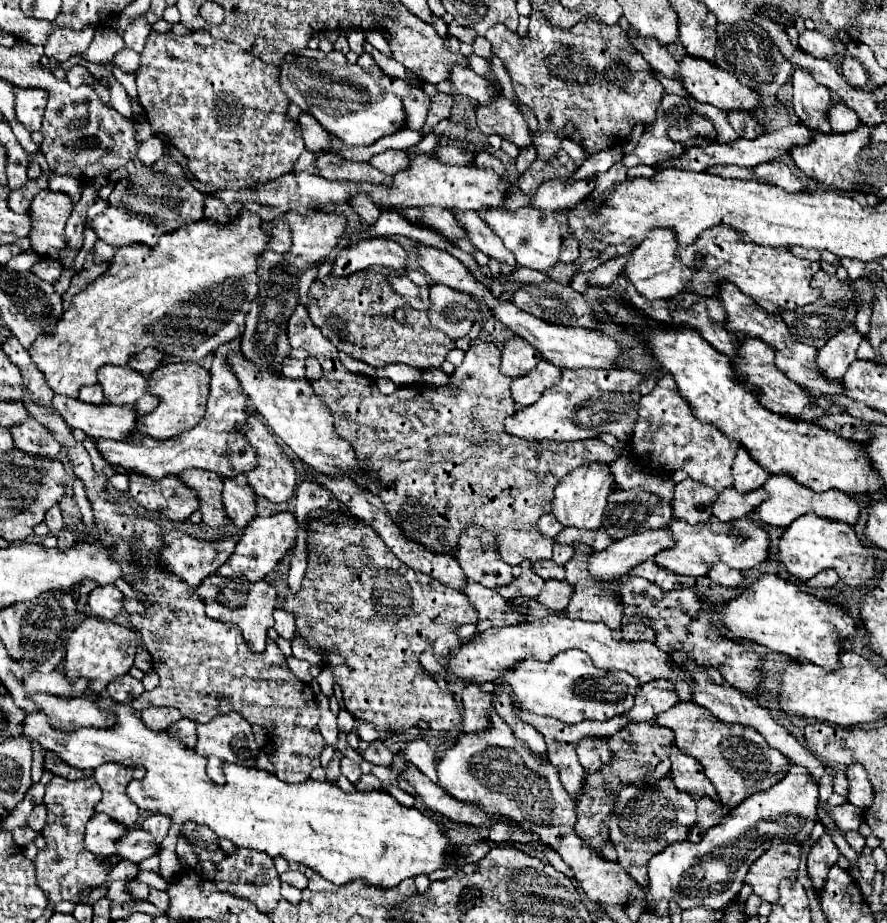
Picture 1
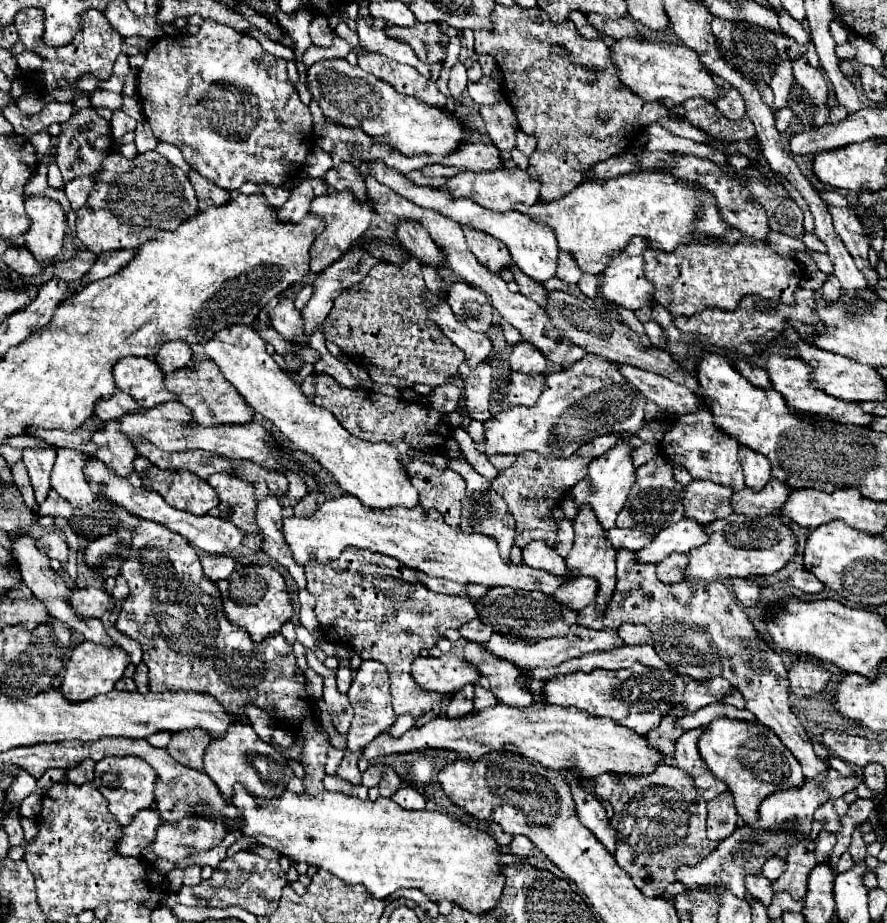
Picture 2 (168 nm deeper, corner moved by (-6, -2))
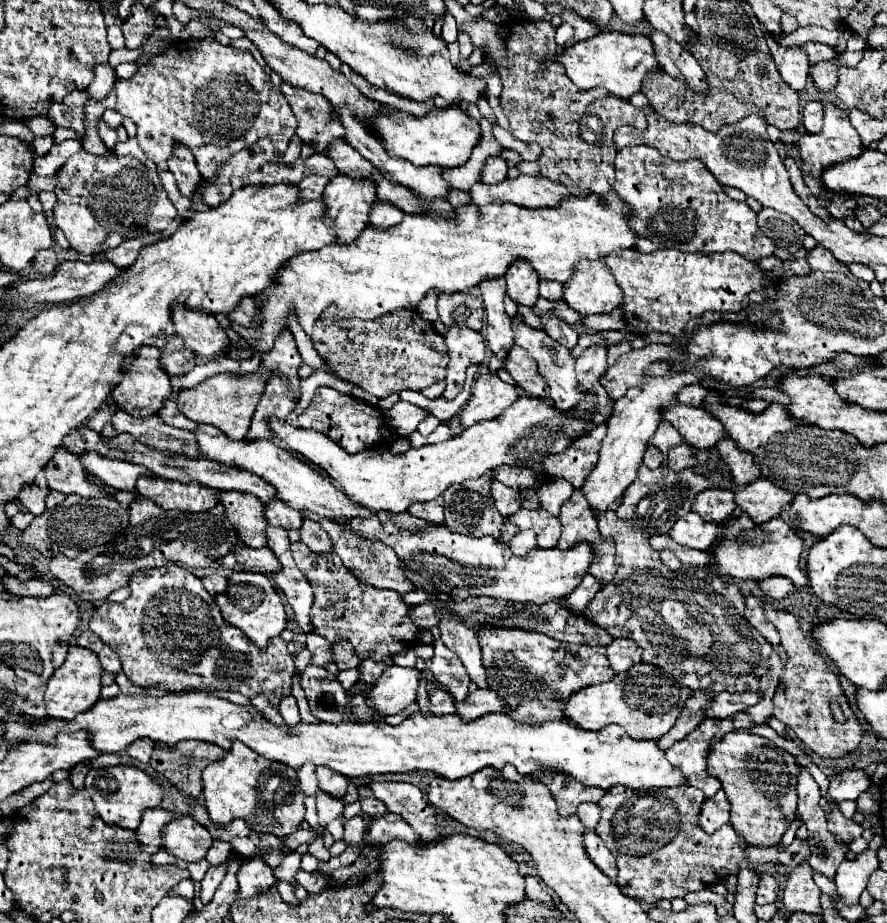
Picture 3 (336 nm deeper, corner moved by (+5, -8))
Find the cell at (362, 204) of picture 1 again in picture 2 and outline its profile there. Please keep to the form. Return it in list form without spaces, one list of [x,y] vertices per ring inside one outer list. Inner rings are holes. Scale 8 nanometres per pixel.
[[[339,164],[339,166],[331,168],[325,174],[325,182],[327,182],[329,190],[335,190],[335,192],[345,192],[347,190],[359,202],[365,202],[367,200],[367,192],[365,192],[365,182],[361,178],[363,176],[351,164]]]

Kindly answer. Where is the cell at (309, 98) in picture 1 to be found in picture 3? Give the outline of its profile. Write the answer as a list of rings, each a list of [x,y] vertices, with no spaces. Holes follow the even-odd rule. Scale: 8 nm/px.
[[[432,108],[426,116],[414,118],[406,112],[392,110],[388,116],[378,116],[370,120],[372,126],[378,128],[382,144],[390,156],[406,158],[414,166],[428,166],[436,164],[442,168],[456,168],[468,162],[472,148],[480,140],[480,126],[474,118],[470,118],[462,108]]]

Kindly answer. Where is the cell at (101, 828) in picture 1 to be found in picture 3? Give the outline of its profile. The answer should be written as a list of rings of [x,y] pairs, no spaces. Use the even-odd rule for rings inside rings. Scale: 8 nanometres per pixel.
[[[146,810],[140,828],[136,830],[138,842],[140,842],[140,850],[148,852],[148,854],[156,854],[160,848],[164,848],[162,844],[162,834],[164,834],[164,826],[172,822],[172,812],[170,810]]]

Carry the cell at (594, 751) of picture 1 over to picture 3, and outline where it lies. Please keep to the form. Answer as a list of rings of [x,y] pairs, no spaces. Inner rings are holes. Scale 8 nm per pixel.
[[[692,786],[680,788],[660,788],[652,794],[636,792],[630,788],[610,788],[606,796],[598,802],[602,816],[596,826],[596,834],[608,846],[608,850],[616,856],[618,862],[618,880],[620,890],[624,896],[630,896],[638,902],[656,904],[662,898],[684,898],[688,892],[696,892],[708,888],[722,880],[728,874],[738,874],[738,864],[746,860],[744,856],[744,840],[730,824],[716,830],[713,834],[706,834],[698,824],[696,816],[700,814],[702,802],[706,800],[704,792]]]

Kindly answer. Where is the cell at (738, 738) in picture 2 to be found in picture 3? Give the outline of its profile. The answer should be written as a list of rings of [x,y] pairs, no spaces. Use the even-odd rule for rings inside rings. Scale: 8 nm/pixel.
[[[734,730],[722,740],[716,740],[712,754],[708,756],[708,772],[716,776],[732,804],[730,822],[734,830],[750,846],[776,846],[782,834],[796,818],[796,776],[800,766],[796,758],[782,748],[772,746],[770,740],[752,732]]]

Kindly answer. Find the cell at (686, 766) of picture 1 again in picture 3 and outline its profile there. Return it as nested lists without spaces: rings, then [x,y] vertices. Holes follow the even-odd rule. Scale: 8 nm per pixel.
[[[730,718],[726,720],[704,720],[698,728],[694,728],[688,736],[666,750],[666,758],[670,764],[682,770],[690,786],[700,788],[706,798],[712,798],[720,790],[720,782],[708,774],[708,754],[714,740],[724,738],[728,732],[734,730]]]

